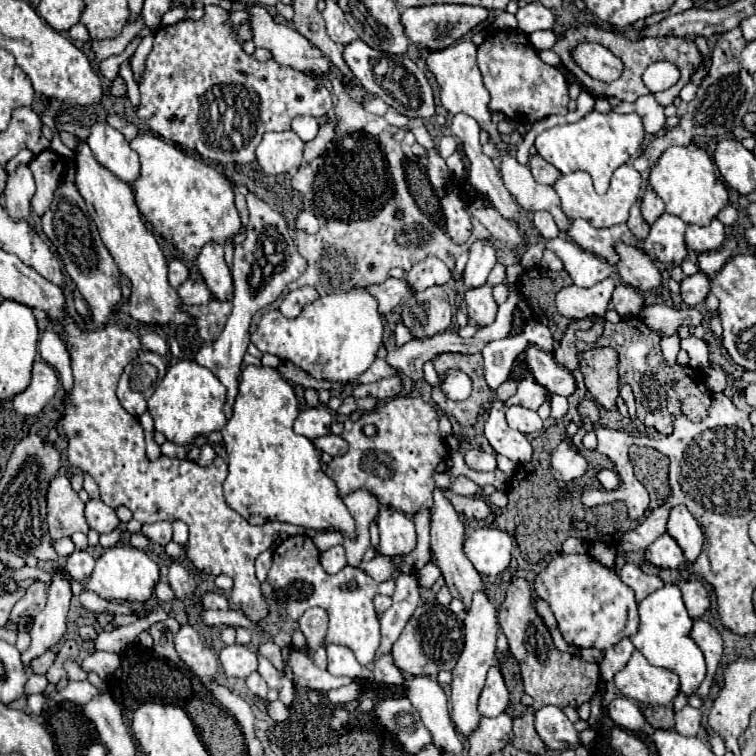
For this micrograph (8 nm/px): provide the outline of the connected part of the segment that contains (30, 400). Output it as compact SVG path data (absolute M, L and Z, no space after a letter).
M41 359L33 363L33 377L29 387L13 397L13 409L23 417L37 415L55 395L57 391L57 373L53 367Z

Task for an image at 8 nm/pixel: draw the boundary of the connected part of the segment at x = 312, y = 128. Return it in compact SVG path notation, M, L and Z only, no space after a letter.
M299 115L293 119L291 131L297 133L303 141L311 141L311 139L315 139L315 135L319 131L319 121L311 115Z

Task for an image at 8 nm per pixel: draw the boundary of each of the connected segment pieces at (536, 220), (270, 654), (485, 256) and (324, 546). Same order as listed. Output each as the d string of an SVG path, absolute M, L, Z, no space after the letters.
M537 211L533 215L533 225L537 227L537 231L545 237L545 239L551 239L551 237L557 237L559 235L559 229L553 221L553 217L547 213L547 211Z
M267 641L263 645L263 655L277 667L277 669L283 669L283 659L281 659L281 647L277 647L275 643Z
M475 241L469 249L469 261L461 277L463 285L467 289L485 285L487 275L491 273L495 263L497 263L497 257L495 257L495 247L491 245L491 241Z
M340 533L322 534L313 537L312 540L315 546L320 551L320 553L322 553L335 545L342 545L344 542L344 537Z

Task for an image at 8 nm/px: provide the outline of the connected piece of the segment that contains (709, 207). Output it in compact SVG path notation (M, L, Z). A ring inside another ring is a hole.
M677 145L663 151L651 169L649 183L653 191L665 201L665 211L681 217L685 223L707 225L727 205L727 189L713 159L697 145Z

